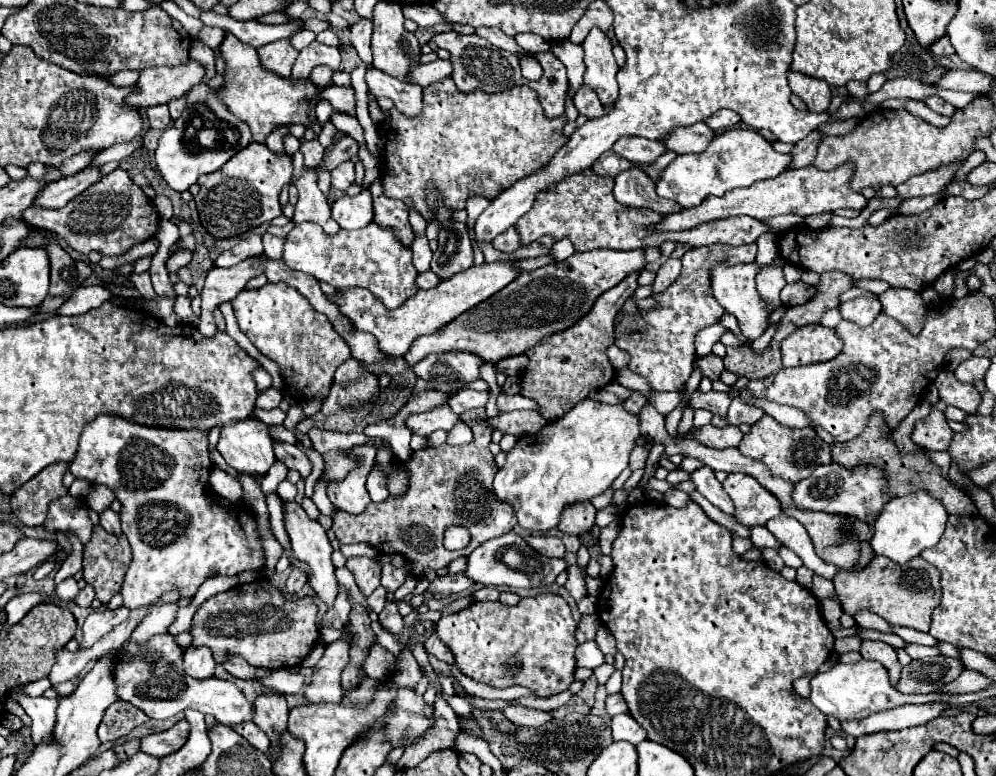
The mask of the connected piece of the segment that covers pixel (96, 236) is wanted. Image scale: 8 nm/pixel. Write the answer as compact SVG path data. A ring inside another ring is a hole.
M116 169L108 175L104 175L98 183L94 183L92 187L88 187L86 191L82 191L80 195L76 195L72 201L68 201L62 209L46 209L46 207L38 207L32 205L30 209L26 209L26 213L22 213L22 219L26 219L28 225L38 227L38 229L48 229L54 231L56 235L60 235L74 251L88 255L90 251L98 251L102 255L124 255L126 251L130 251L134 245L144 243L148 239L152 239L158 231L158 223L160 223L160 215L154 207L154 203L142 193L142 189L128 177L128 173L124 169Z

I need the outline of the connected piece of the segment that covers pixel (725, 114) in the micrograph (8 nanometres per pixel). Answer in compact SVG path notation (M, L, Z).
M722 109L722 111L716 111L712 117L708 117L706 119L706 125L708 127L712 127L714 131L728 131L728 129L732 129L732 127L736 127L740 123L740 117L738 117L738 113L734 113L734 111L728 111L728 109Z

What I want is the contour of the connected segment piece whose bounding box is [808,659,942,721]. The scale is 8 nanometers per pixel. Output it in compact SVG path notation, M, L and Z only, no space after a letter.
M858 661L858 663L836 663L824 673L816 673L810 681L810 697L808 697L824 715L834 715L838 721L848 719L864 719L872 713L886 711L906 703L926 703L926 701L942 701L942 695L902 695L898 693L890 681L886 669L876 661Z

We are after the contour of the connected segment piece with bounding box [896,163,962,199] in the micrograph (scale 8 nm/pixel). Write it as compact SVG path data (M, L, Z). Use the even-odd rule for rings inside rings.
M954 163L954 165L944 165L942 169L936 169L936 171L928 171L928 173L922 173L922 175L916 175L916 177L910 177L906 183L898 185L896 191L898 191L898 197L902 199L912 199L912 197L924 197L924 195L934 195L938 193L956 173L956 169L960 167L962 163Z

